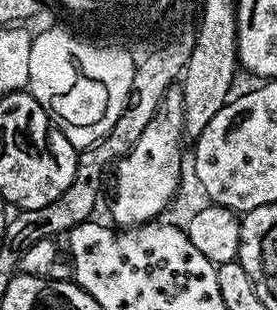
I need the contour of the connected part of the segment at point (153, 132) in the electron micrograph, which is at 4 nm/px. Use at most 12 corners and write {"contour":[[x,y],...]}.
{"contour":[[173,84],[116,162],[112,224],[162,216],[181,181],[183,91]]}

